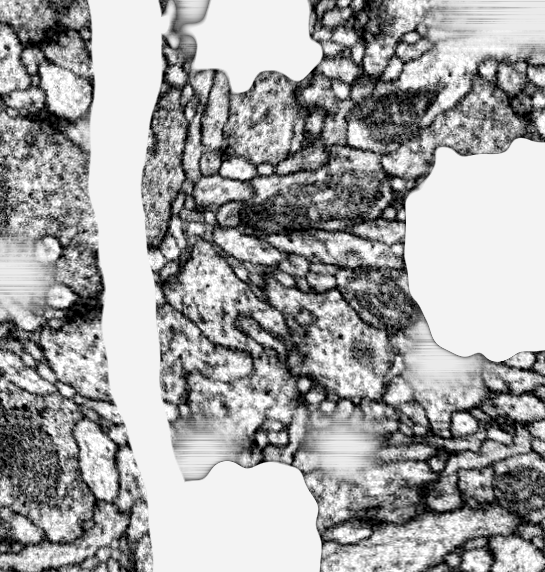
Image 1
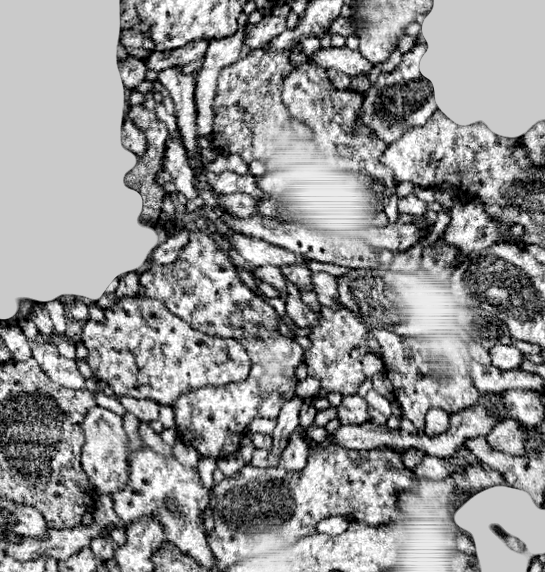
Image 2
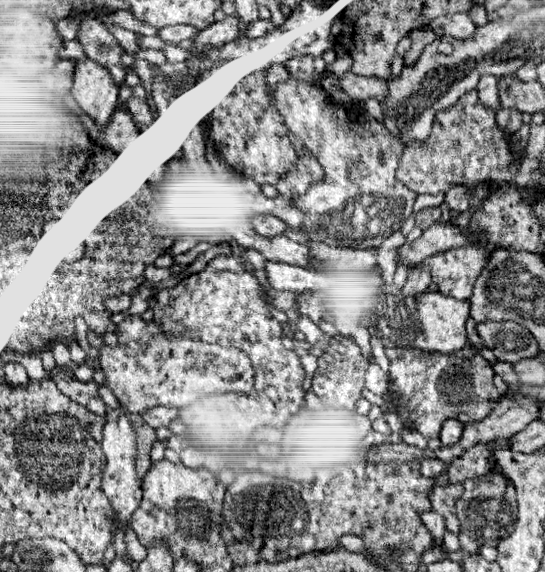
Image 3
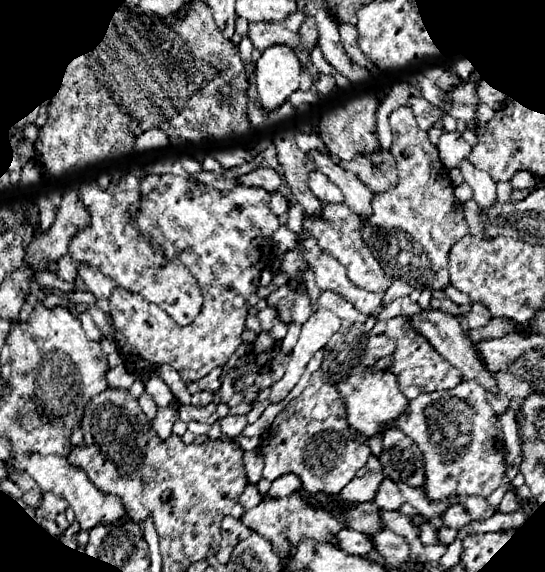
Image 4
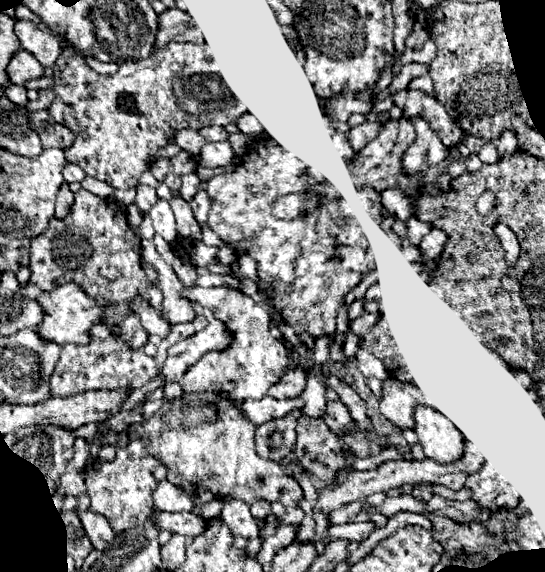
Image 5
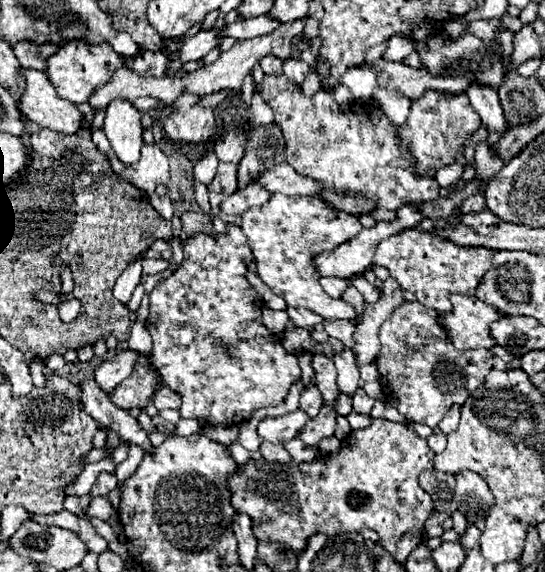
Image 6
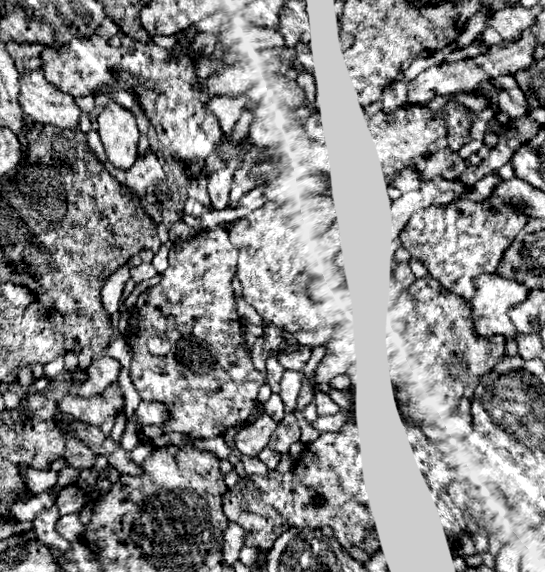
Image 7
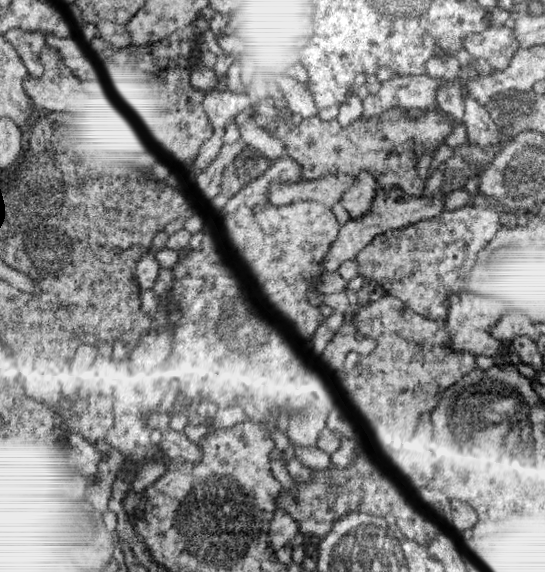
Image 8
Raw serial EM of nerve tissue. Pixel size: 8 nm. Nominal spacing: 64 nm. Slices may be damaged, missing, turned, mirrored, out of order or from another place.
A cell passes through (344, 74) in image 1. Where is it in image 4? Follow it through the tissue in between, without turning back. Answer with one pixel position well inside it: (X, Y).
(483, 191)

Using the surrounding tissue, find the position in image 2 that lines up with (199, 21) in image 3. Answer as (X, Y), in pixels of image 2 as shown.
(223, 28)

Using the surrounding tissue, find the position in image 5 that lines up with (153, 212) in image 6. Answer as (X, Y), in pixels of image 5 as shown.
(379, 357)

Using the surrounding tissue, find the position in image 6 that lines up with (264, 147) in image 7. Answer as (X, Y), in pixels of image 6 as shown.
(265, 131)

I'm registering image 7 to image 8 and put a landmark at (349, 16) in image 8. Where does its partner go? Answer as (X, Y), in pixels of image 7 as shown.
(388, 16)

